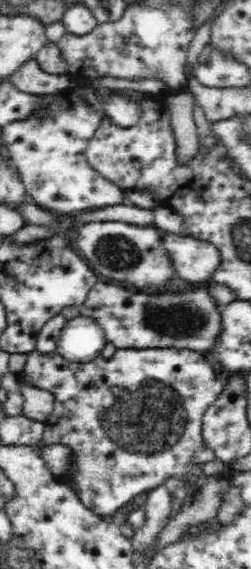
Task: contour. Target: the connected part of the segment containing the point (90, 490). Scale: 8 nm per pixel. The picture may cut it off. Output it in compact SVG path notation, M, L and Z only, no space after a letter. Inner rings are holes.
M174 347L122 348L116 349L115 354L111 358L105 359L98 356L95 360L91 360L90 363L72 363L59 354L49 358L49 356L41 355L41 352L35 350L27 354L27 363L23 371L20 372L20 375L29 384L47 391L51 390L51 393L53 393L54 410L49 416L49 422L44 424L44 433L40 439L40 443L42 445L61 444L71 447L71 450L73 450L71 479L68 479L66 475L59 476L59 479L77 491L85 507L93 510L97 515L102 517L105 515L114 515L113 511L117 511L119 507L123 507L125 503L129 503L133 497L137 497L139 493L144 491L149 492L155 489L155 487L163 485L163 482L170 476L175 476L185 483L188 481L188 485L190 485L199 476L203 475L202 465L215 459L216 455L213 455L211 450L204 446L201 427L203 427L204 411L207 411L207 408L213 403L219 392L223 391L225 380L219 375L217 369L210 361L199 353L196 353L196 351L192 351L192 349L177 349Z

